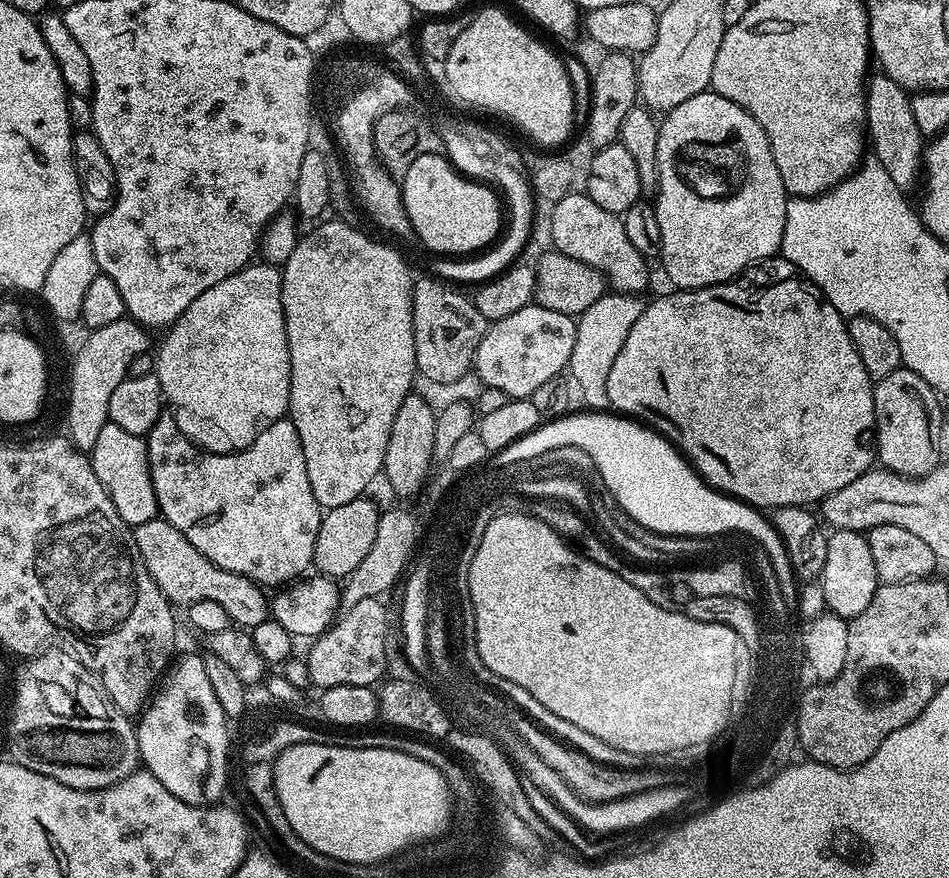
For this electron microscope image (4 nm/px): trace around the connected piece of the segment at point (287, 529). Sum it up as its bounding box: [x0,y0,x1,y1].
[146,410,322,586]

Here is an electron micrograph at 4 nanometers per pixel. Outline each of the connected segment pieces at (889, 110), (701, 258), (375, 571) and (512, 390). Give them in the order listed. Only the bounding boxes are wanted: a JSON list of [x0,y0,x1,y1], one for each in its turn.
[[864,74,926,190],[654,90,790,290],[340,508,417,609],[475,303,576,398]]

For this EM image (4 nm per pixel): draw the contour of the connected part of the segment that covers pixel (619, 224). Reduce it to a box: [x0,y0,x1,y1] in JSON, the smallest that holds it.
[548,190,649,294]

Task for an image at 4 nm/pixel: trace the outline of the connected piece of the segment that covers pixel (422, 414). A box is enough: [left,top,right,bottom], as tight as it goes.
[382,395,437,496]

